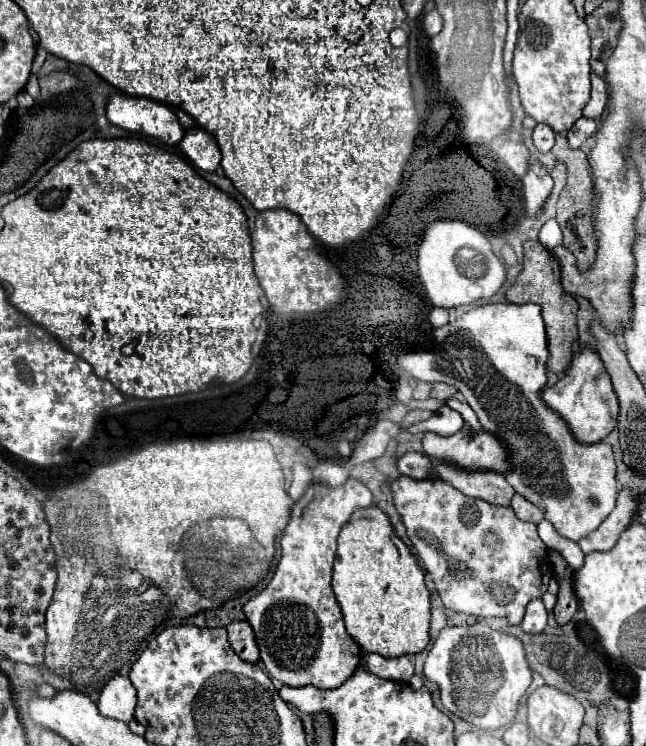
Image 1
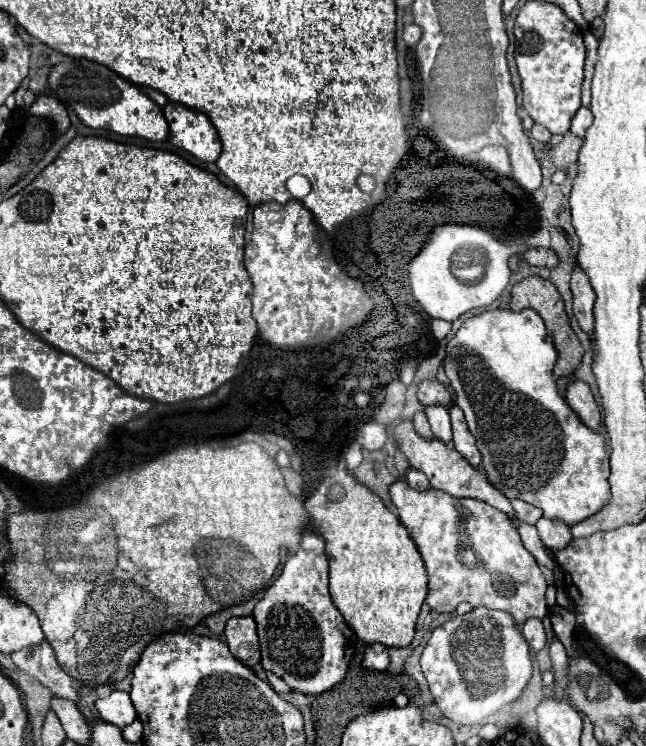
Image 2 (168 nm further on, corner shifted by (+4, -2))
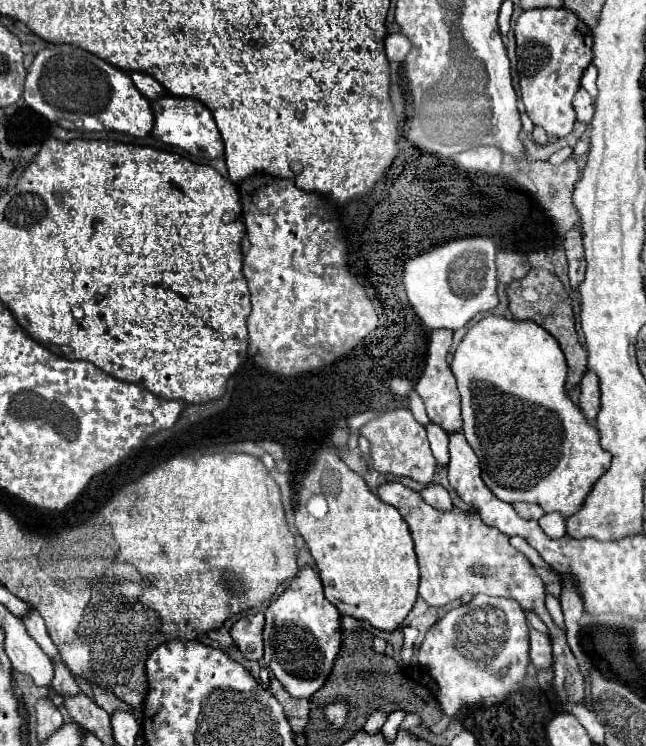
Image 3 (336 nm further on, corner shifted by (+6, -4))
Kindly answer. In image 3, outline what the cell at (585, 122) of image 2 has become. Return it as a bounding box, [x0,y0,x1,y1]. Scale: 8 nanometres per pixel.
[574,88,594,124]

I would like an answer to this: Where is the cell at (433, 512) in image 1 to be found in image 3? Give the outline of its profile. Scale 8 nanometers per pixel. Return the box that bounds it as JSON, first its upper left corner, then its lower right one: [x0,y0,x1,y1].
[376,482,584,706]

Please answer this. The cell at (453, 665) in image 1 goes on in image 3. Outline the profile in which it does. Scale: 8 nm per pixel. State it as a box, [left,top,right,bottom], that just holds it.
[418,594,530,716]

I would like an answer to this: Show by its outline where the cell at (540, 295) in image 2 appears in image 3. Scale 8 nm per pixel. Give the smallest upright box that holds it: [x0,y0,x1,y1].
[508,268,586,390]

